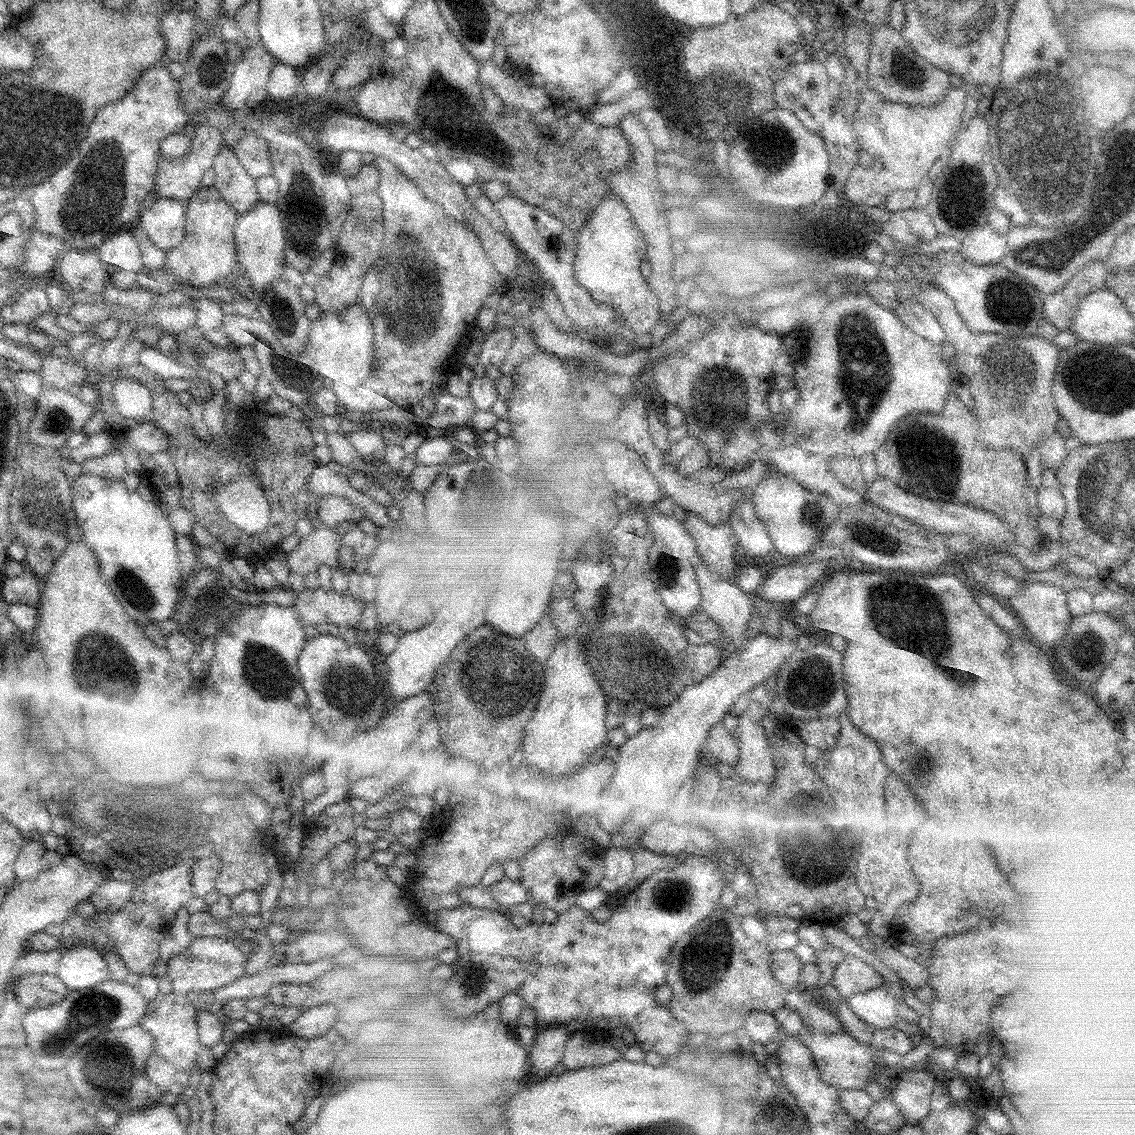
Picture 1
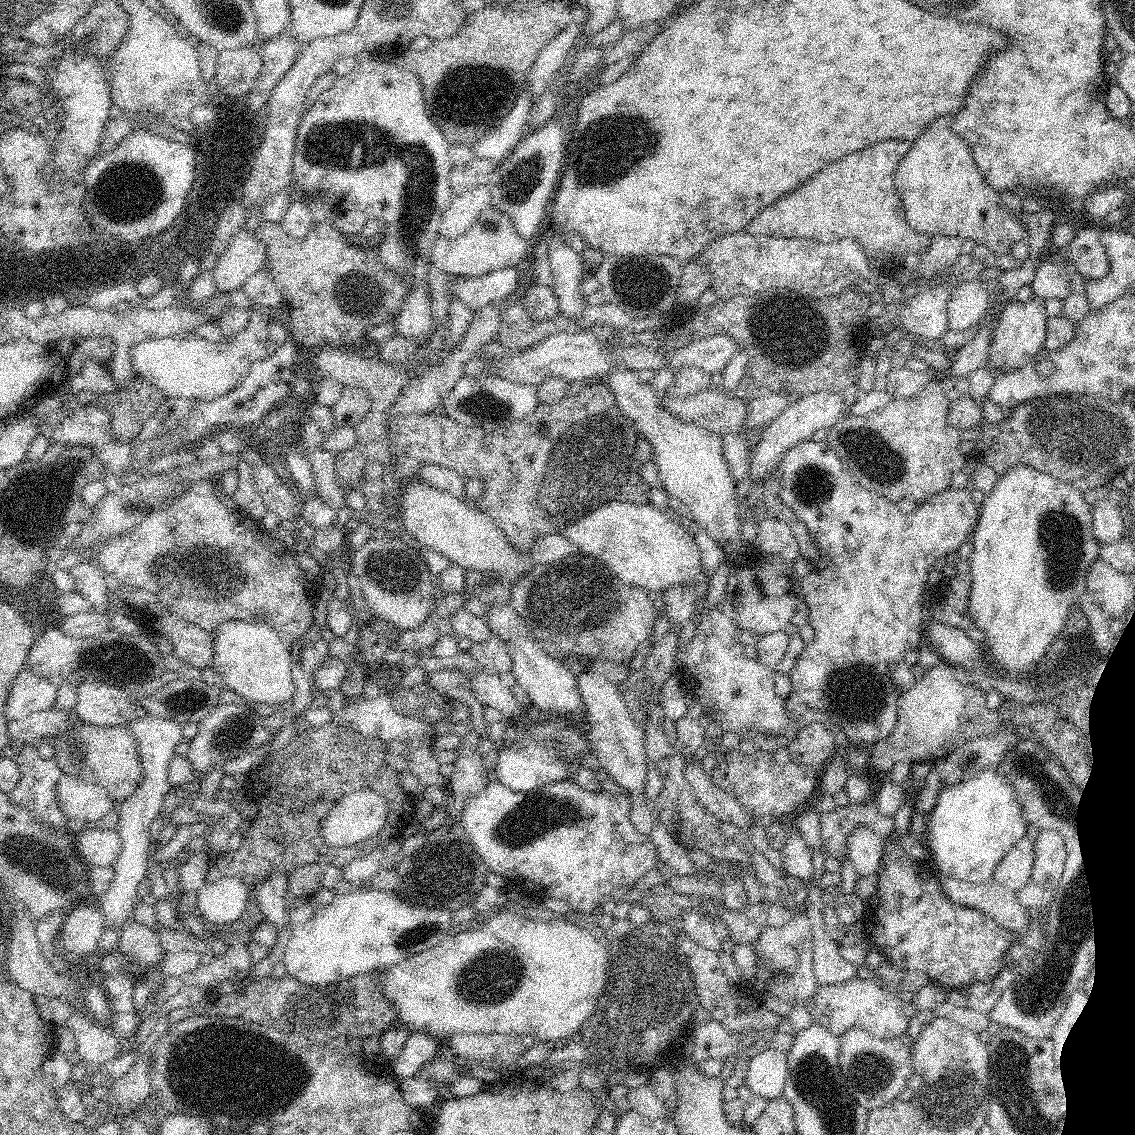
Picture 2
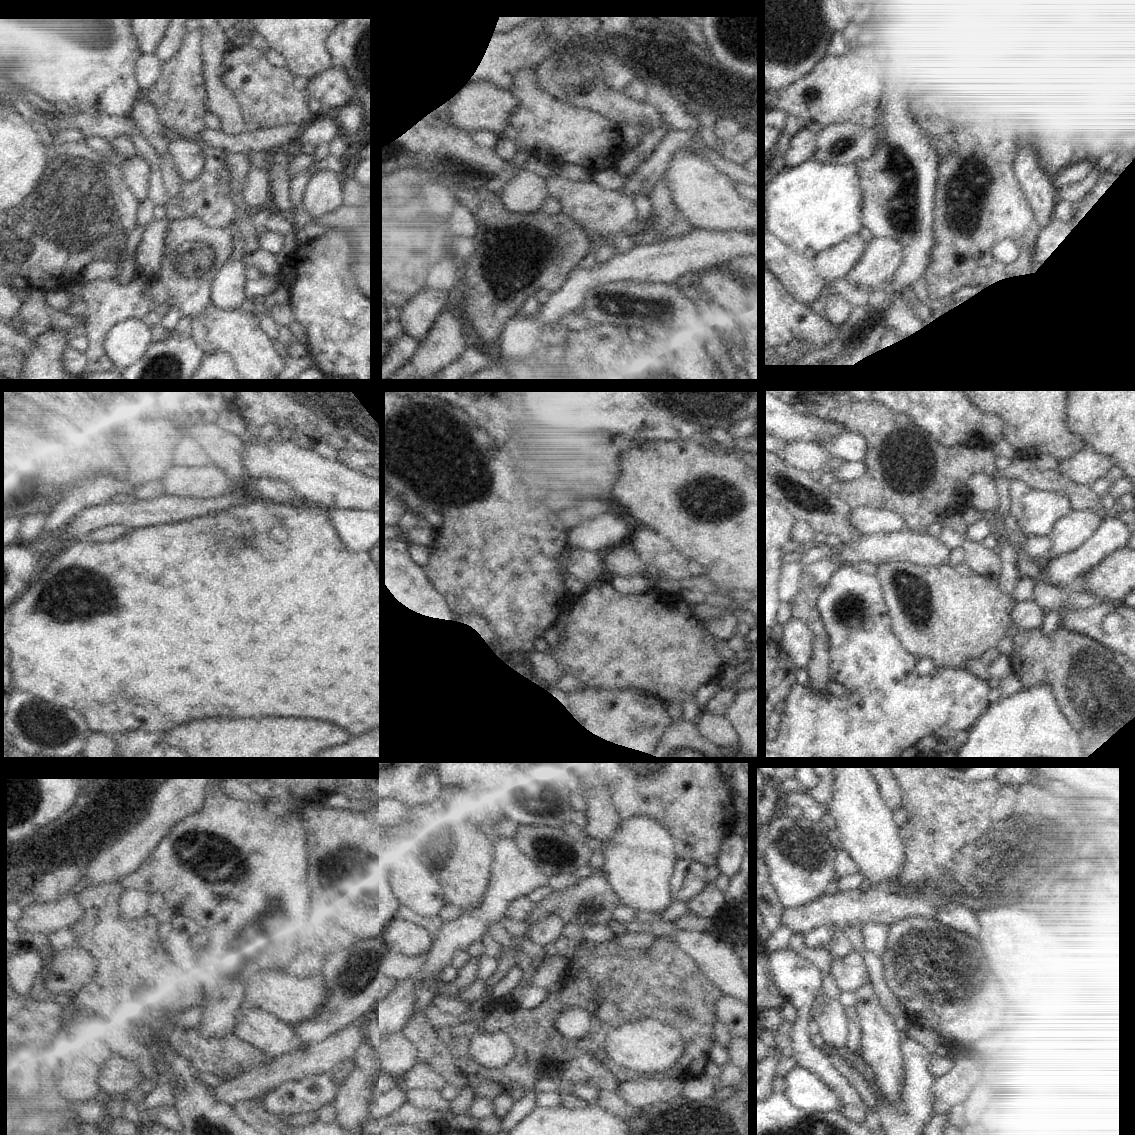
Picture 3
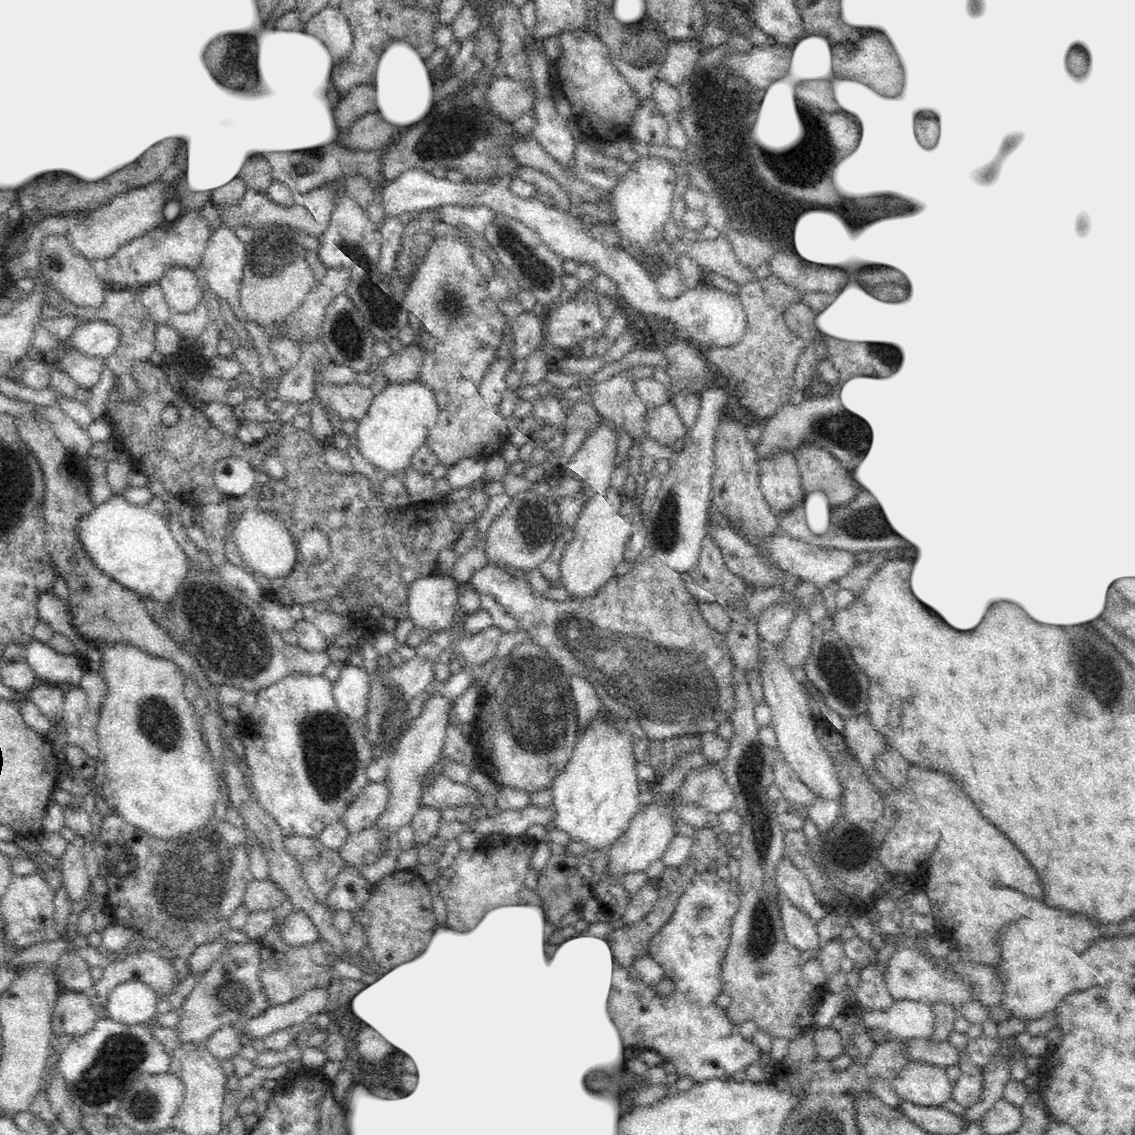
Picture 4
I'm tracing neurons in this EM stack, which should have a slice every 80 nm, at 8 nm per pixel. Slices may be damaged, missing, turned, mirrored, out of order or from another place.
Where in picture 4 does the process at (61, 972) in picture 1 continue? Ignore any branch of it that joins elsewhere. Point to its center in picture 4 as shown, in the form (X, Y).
(131, 1003)

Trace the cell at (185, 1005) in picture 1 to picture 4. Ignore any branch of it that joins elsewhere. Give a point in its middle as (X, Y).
(200, 1117)

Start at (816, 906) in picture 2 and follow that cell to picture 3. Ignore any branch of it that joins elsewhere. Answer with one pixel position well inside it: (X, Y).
(228, 291)

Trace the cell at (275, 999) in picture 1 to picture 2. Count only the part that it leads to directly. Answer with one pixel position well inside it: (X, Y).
(836, 827)

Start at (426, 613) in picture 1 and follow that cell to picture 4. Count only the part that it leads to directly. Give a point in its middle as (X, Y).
(477, 648)

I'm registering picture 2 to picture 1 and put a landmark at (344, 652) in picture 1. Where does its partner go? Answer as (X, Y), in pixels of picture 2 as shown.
(514, 741)

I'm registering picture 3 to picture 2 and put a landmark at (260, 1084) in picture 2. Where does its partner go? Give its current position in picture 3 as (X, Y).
(448, 476)

